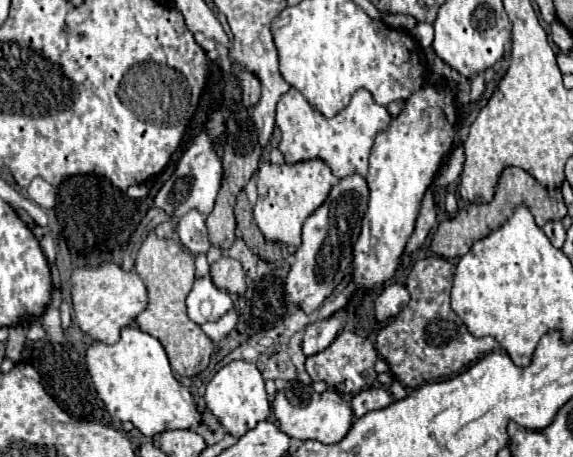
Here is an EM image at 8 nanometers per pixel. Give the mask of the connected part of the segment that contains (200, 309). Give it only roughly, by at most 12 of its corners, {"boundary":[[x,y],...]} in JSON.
{"boundary":[[210,274],[196,278],[188,316],[196,324],[218,320],[234,304]]}

